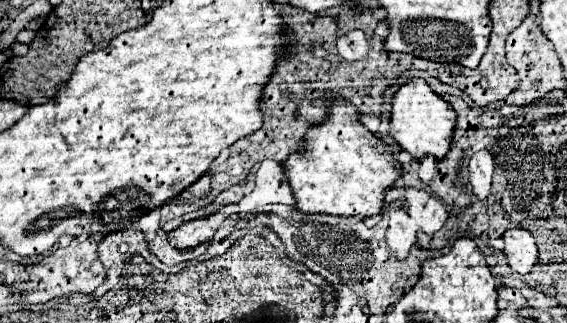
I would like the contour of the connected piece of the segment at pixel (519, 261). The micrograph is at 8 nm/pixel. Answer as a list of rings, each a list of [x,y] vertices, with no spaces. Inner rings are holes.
[[[513,228],[503,234],[505,242],[505,256],[509,266],[519,272],[527,274],[533,270],[533,264],[537,262],[537,244],[533,236],[523,228]]]

